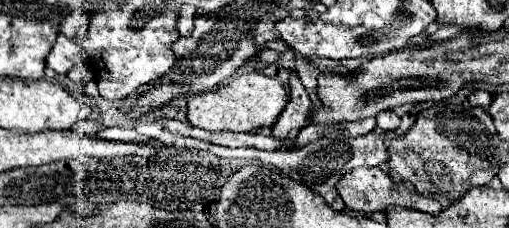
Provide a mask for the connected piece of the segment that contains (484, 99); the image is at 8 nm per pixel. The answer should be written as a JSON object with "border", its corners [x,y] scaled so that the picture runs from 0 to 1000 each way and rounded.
{"border":[[[925,399],[917,417],[917,443],[929,469],[957,469],[965,452],[965,408],[957,408],[957,399]]]}

